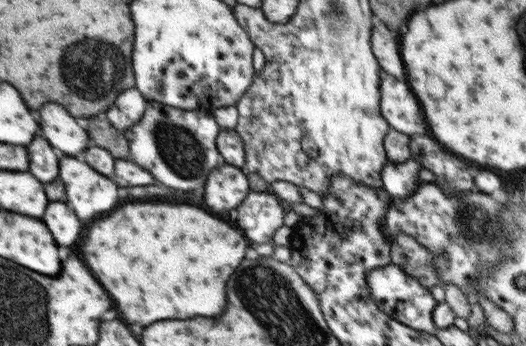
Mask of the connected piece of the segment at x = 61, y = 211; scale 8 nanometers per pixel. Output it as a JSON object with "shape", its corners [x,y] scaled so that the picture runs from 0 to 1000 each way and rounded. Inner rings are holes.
{"shape":[[[95,587],[95,604],[87,604],[87,627],[80,627],[80,639],[103,662],[103,685],[110,685],[118,708],[137,708],[156,668],[156,645],[125,587]]]}

